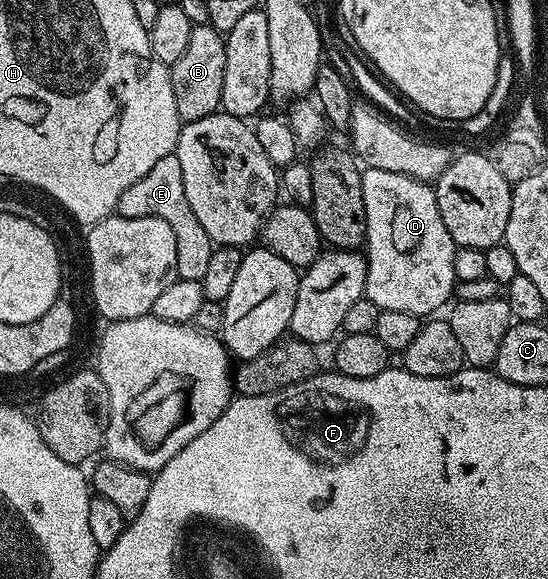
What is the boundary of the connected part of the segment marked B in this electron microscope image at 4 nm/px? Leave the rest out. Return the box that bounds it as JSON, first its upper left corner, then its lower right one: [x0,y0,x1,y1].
[169,25,225,124]

